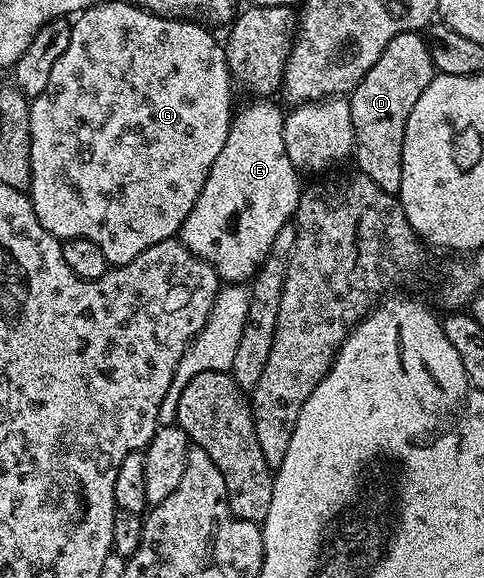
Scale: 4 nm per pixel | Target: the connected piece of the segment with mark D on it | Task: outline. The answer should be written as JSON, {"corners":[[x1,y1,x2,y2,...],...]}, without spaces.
{"corners":[[422,32,402,33,393,39,389,39,389,47,381,51,381,59,369,67,365,79,357,83,357,87,351,90,349,100,351,102,351,114,353,115,353,131,355,132,355,148,353,161,356,161,358,172,369,175,377,187,386,193,398,194,401,187,401,163,403,162,403,140,405,139,405,127,409,123,409,111,421,99,421,91,429,87,429,83,437,75,437,70,431,58,431,48,427,45,427,37]]}

